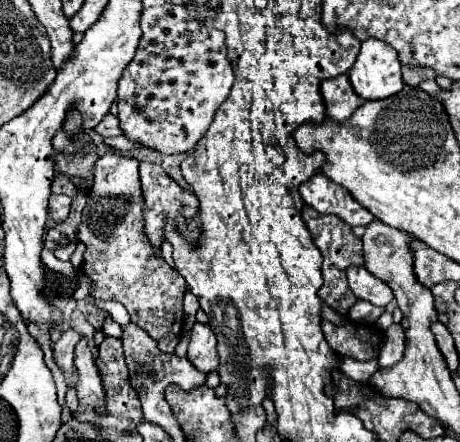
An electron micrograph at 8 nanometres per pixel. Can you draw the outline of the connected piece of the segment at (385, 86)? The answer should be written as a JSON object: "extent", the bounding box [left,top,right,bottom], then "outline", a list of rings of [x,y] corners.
{"extent":[349,39,403,101],"outline":[[[367,39],[361,43],[357,61],[349,71],[349,81],[353,91],[367,101],[399,93],[403,89],[403,79],[397,51],[389,49],[385,43]]]}

